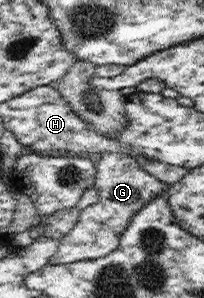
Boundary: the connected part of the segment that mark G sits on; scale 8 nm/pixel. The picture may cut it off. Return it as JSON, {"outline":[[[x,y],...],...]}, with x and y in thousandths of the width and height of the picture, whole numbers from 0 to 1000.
{"outline":[[[515,507],[466,527],[466,544],[475,591],[461,631],[475,638],[485,671],[471,685],[431,691],[392,711],[373,755],[294,805],[279,846],[245,862],[245,889],[520,862],[520,856],[549,849],[578,829],[588,792],[608,782],[637,738],[676,708],[789,648],[814,648],[828,631],[828,617],[784,607],[770,594],[735,587],[711,567],[696,567],[647,520],[618,513],[529,513]]]}

